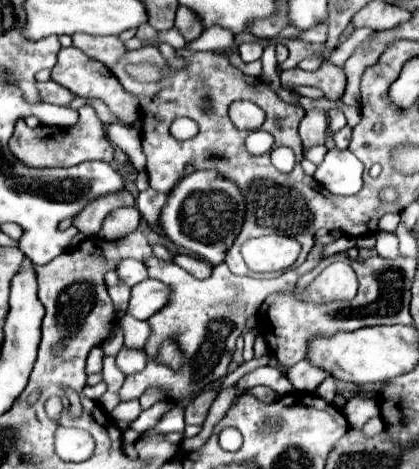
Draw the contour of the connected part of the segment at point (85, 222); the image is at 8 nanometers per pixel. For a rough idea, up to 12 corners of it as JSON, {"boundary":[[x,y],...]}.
{"boundary":[[128,190],[93,200],[73,224],[87,238],[97,236],[105,216],[135,206]]}

